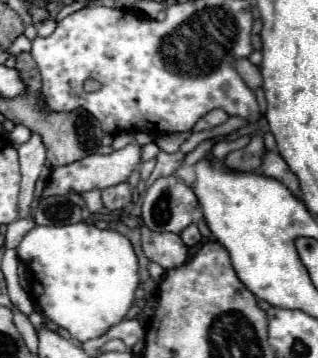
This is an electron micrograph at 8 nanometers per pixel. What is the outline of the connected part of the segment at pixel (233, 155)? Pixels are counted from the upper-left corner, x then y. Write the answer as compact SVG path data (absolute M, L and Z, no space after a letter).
M256 130L250 136L250 142L242 150L234 150L226 156L226 164L234 170L254 170L258 172L264 156L264 132Z

